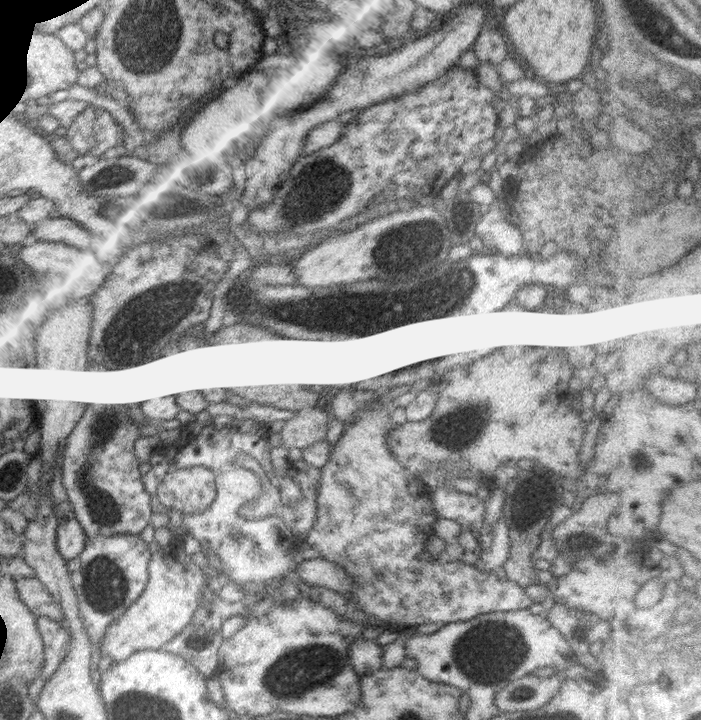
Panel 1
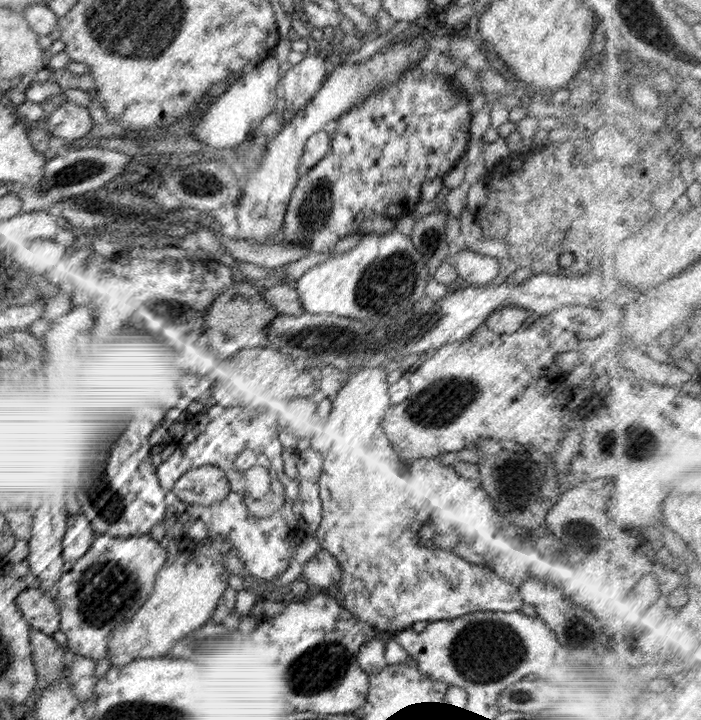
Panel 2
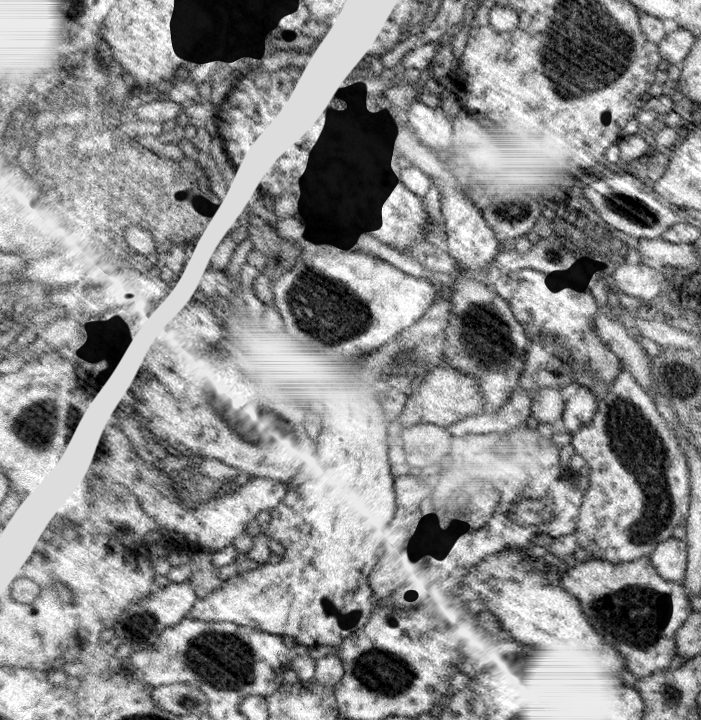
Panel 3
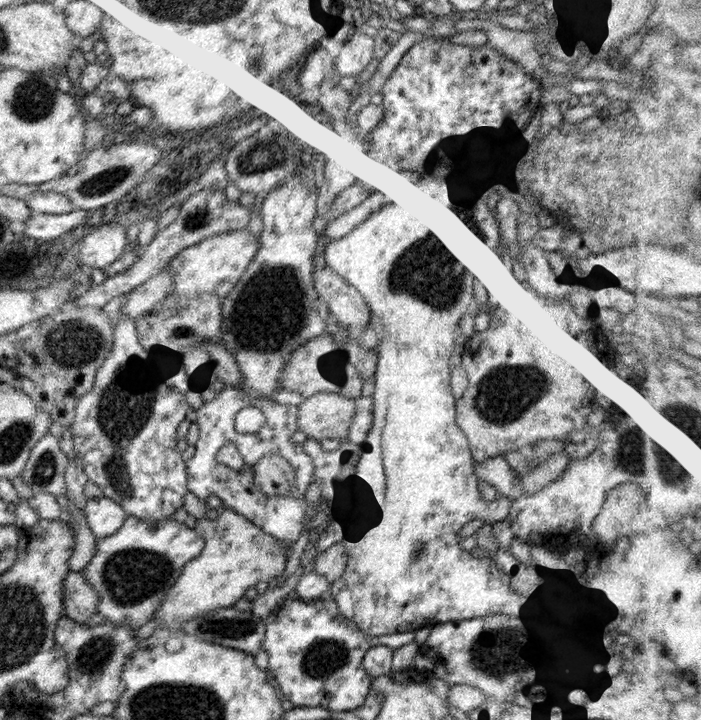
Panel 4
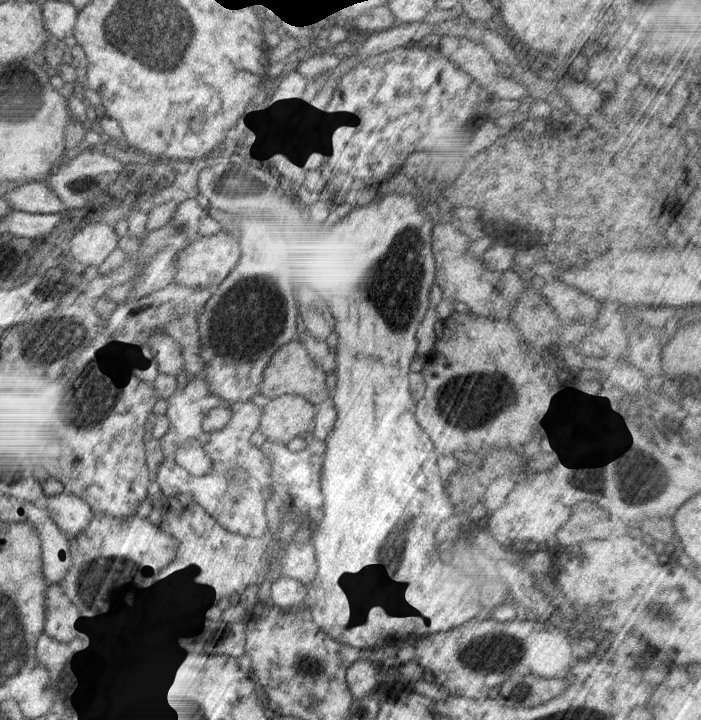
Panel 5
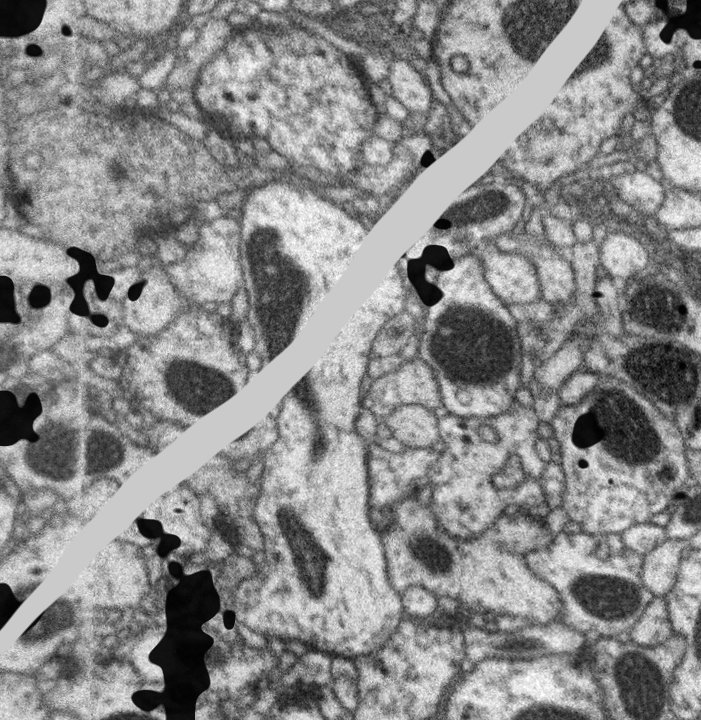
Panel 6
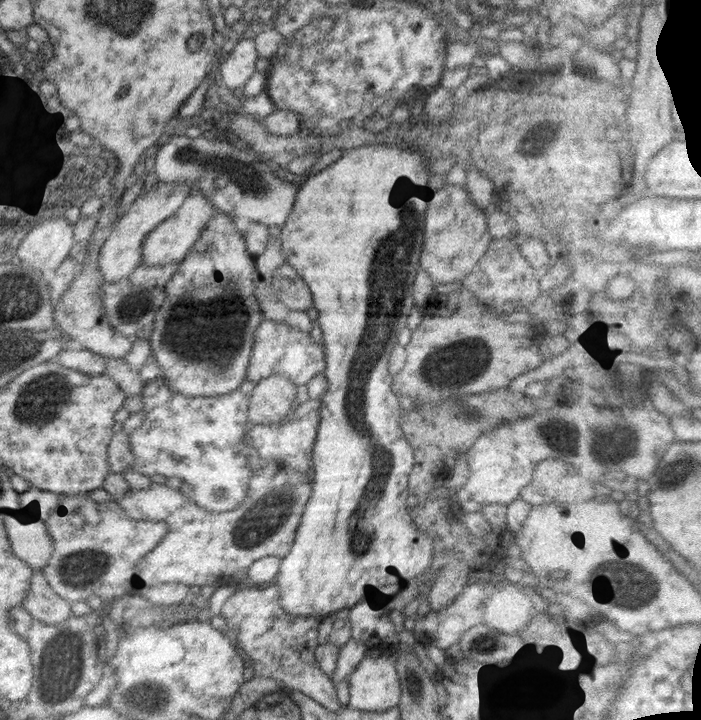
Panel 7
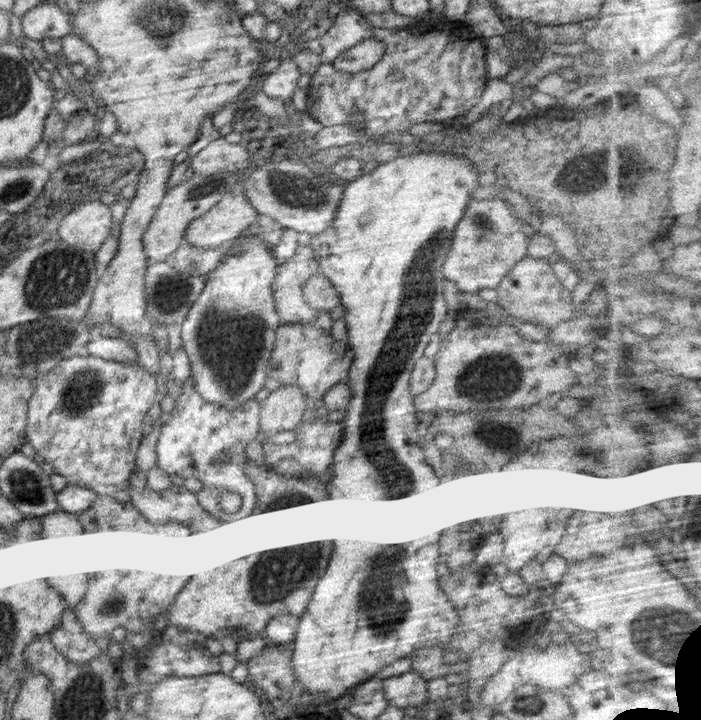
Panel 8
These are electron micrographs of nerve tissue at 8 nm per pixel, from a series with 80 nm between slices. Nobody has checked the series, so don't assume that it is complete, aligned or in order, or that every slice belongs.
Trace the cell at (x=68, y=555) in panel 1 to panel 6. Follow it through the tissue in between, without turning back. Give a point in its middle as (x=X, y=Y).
(x=640, y=539)

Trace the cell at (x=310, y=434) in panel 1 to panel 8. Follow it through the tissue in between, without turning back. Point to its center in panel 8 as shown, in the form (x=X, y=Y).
(x=282, y=411)

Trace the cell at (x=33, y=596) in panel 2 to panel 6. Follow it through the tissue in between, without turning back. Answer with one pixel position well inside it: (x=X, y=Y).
(x=653, y=628)

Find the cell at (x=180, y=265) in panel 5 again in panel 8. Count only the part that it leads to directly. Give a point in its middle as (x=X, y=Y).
(x=233, y=216)

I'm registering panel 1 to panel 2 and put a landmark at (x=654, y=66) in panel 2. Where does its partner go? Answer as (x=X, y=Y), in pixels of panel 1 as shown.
(x=655, y=57)

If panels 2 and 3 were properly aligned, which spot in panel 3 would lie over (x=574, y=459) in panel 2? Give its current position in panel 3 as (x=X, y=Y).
(x=125, y=456)

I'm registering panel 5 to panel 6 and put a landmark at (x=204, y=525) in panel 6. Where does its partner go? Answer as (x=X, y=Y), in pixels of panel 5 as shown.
(x=501, y=519)

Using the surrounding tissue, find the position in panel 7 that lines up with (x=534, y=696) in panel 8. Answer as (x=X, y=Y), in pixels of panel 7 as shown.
(x=490, y=634)

